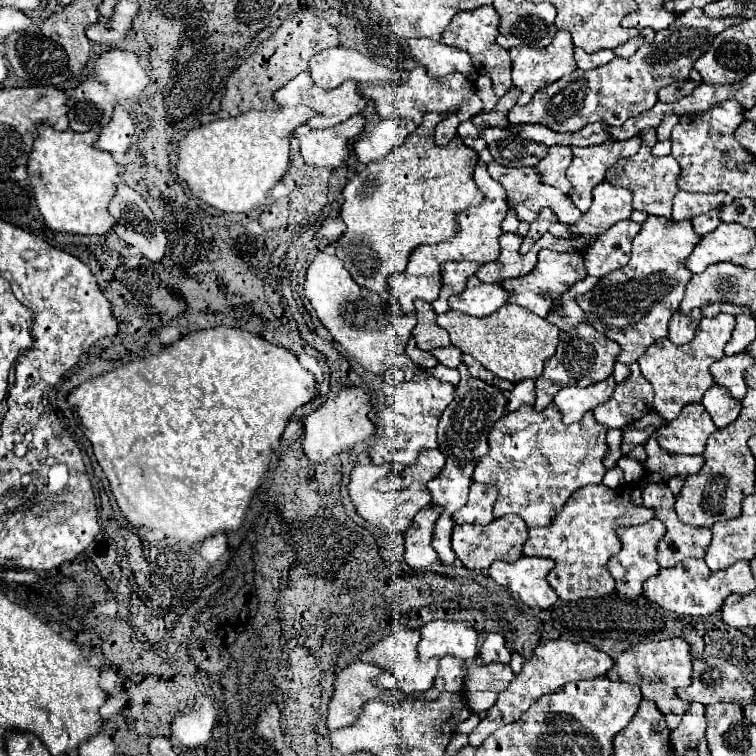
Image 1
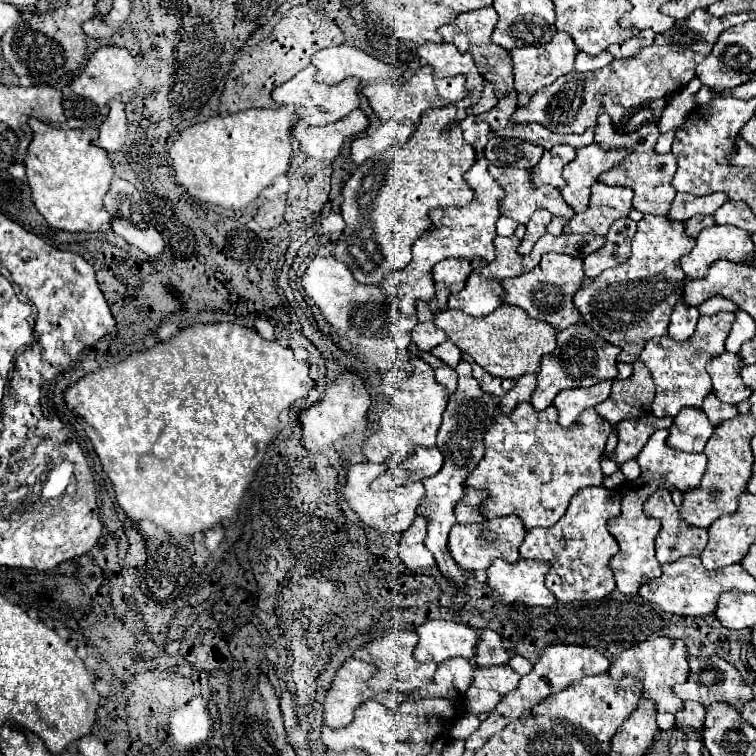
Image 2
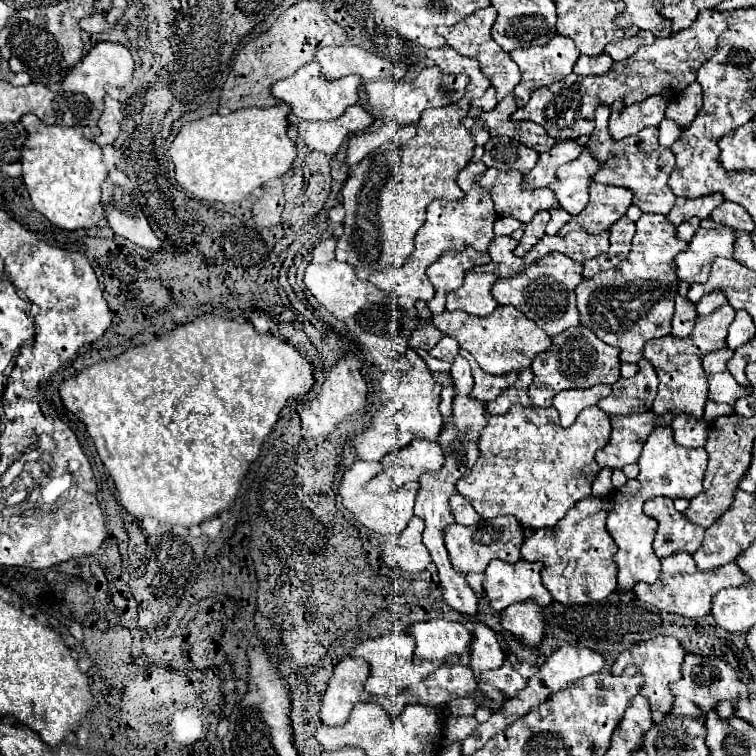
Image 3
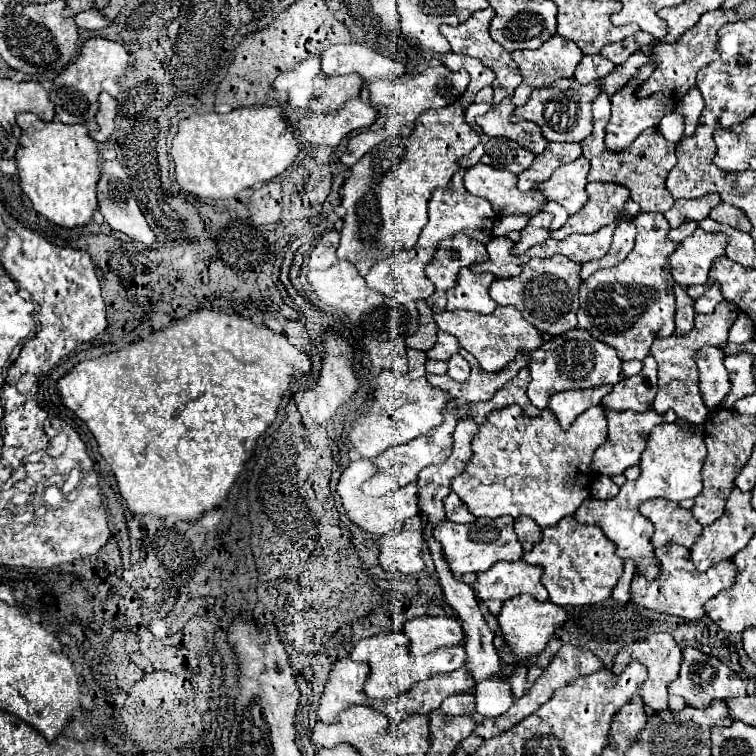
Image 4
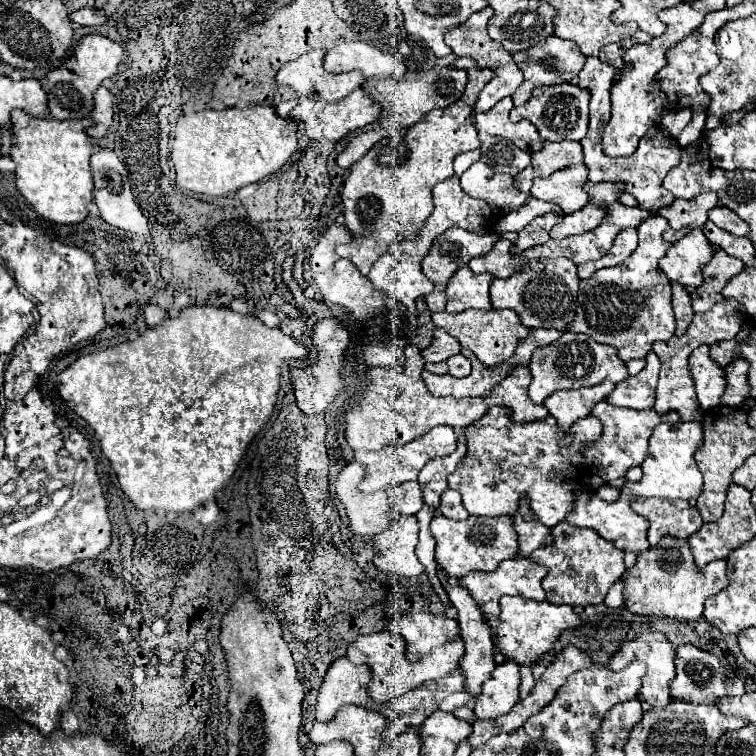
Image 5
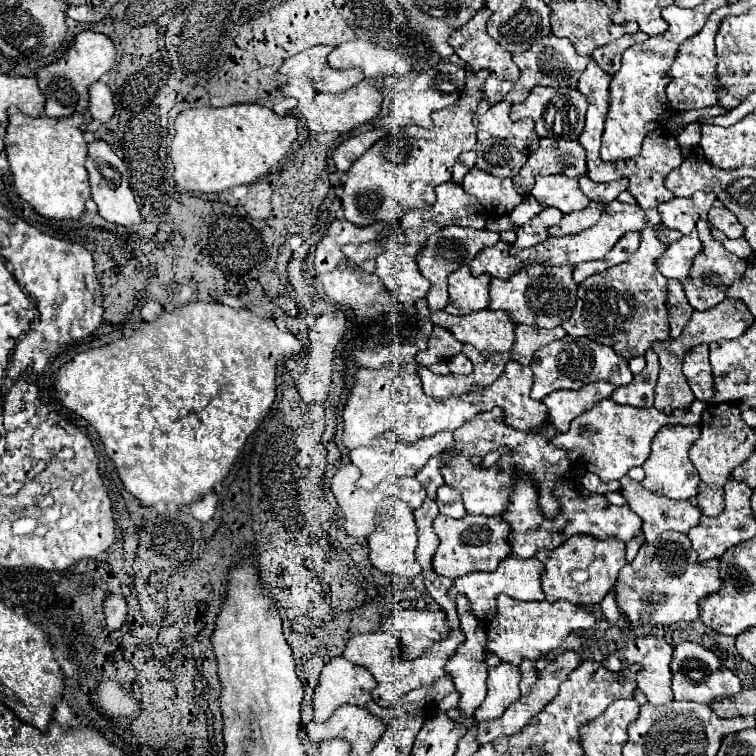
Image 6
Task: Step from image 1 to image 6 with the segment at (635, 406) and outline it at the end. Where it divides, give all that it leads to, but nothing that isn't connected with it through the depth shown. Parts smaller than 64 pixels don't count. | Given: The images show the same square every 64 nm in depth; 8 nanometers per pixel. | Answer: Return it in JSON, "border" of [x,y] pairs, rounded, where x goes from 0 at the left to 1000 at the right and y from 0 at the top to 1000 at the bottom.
{"border":[[[860,460],[854,466],[854,487],[839,497],[839,503],[828,511],[820,511],[810,519],[810,529],[815,534],[831,534],[831,537],[844,537],[844,540],[854,540],[865,534],[865,511],[870,503],[870,471],[868,466]]]}

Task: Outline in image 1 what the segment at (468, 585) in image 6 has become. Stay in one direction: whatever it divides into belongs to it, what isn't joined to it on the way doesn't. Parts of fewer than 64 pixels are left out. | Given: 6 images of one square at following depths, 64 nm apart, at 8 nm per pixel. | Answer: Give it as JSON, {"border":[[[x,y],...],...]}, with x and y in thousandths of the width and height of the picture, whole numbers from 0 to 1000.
{"border":[[[696,738],[672,746],[672,743],[653,743],[646,759],[656,767],[656,772],[667,775],[672,783],[685,786],[685,791],[706,804],[728,804],[738,786],[725,772],[725,759],[733,751],[728,738]]]}

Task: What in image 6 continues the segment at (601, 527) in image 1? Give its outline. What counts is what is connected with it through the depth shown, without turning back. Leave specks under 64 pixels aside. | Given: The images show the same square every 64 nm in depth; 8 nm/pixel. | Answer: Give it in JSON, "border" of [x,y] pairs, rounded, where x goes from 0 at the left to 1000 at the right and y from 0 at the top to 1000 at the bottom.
{"border":[[[759,706],[759,709],[754,709],[749,717],[743,717],[733,728],[714,728],[714,730],[709,730],[709,738],[722,749],[722,759],[717,762],[717,780],[722,786],[722,794],[725,796],[749,794],[749,796],[757,796],[757,799],[767,799],[772,804],[794,799],[799,794],[799,788],[812,778],[817,757],[828,746],[825,735],[828,735],[828,722],[820,720],[815,712],[794,714],[788,709],[780,709],[780,706]]]}

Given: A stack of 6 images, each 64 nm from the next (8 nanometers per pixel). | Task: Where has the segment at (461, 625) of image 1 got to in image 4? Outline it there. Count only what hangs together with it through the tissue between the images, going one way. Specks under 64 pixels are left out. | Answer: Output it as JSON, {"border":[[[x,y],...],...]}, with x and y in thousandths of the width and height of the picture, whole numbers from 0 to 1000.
{"border":[[[558,815],[540,820],[532,836],[542,844],[542,862],[563,868],[587,854],[608,854],[614,833],[601,817]]]}

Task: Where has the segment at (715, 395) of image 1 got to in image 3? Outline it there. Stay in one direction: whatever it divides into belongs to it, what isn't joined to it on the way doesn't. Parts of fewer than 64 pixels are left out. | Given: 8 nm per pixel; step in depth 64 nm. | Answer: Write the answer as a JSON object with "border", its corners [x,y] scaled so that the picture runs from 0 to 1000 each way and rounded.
{"border":[[[942,529],[934,532],[931,556],[939,558],[939,561],[942,561],[944,556],[950,556],[952,550],[968,550],[968,548],[971,548],[971,540],[963,537],[963,534],[950,534],[950,532],[942,532]]]}

